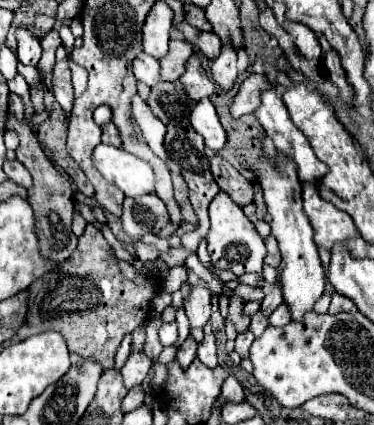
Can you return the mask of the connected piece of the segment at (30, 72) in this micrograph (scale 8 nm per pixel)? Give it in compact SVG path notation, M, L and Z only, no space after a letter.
M18 64L18 74L22 74L30 86L36 86L36 84L40 82L38 68L34 68L34 66L24 66L24 64Z

